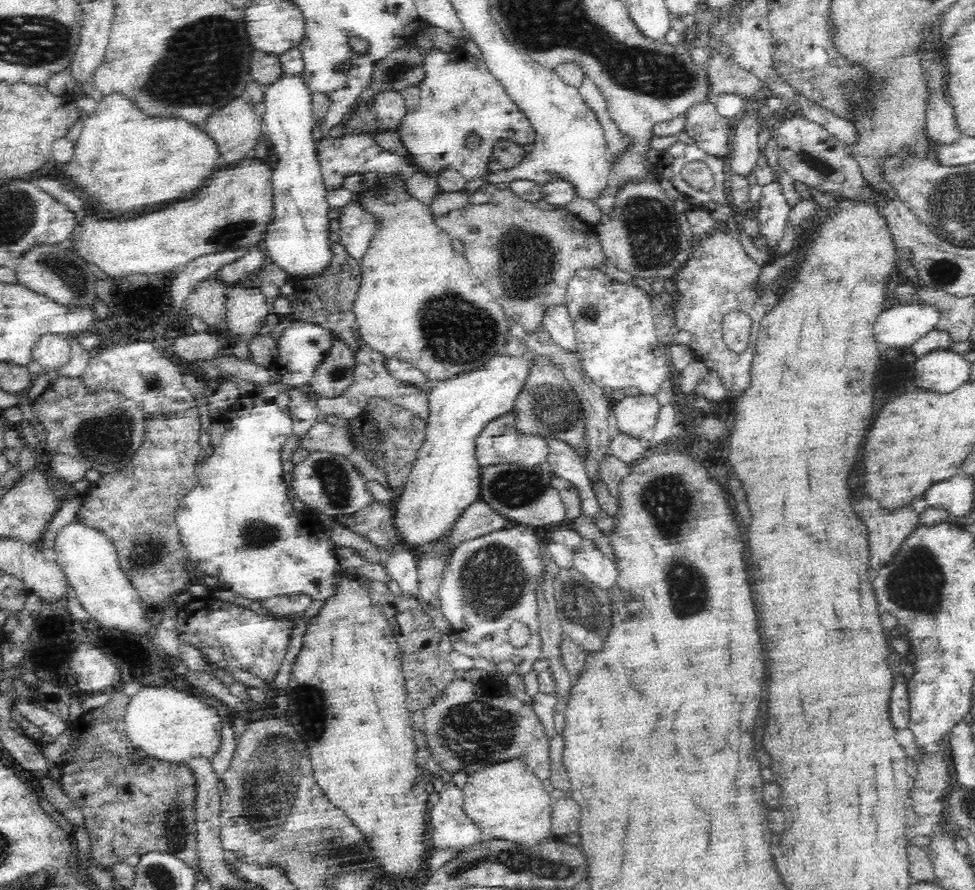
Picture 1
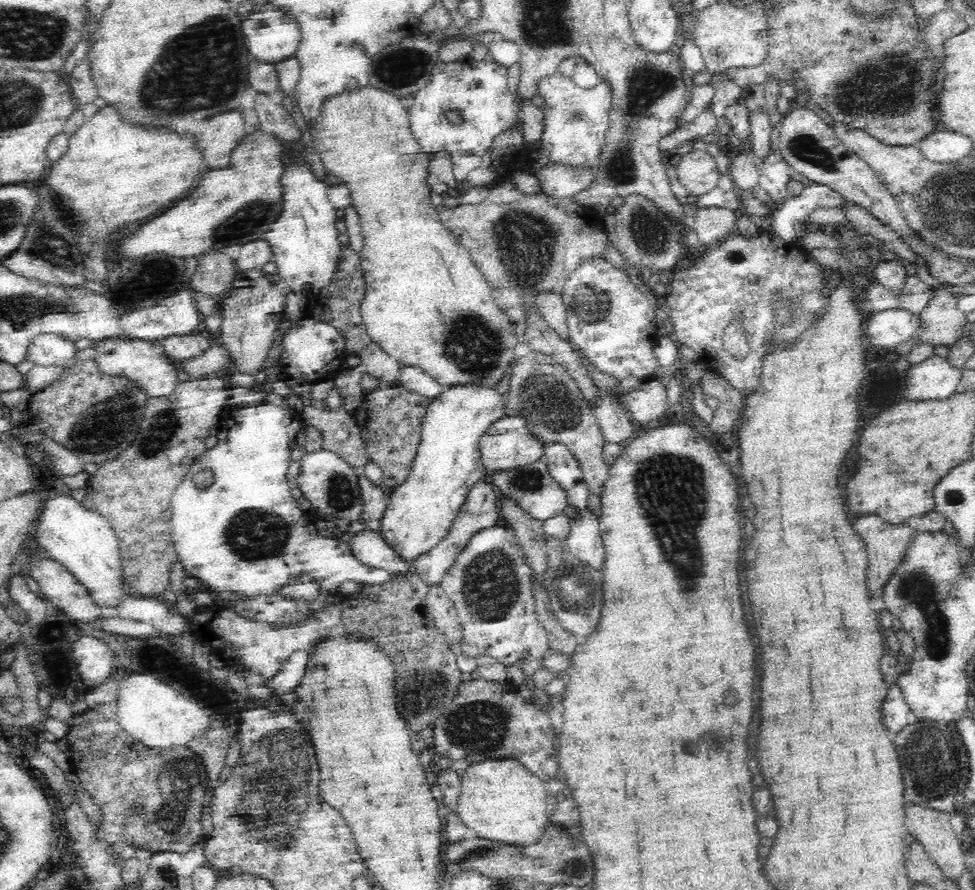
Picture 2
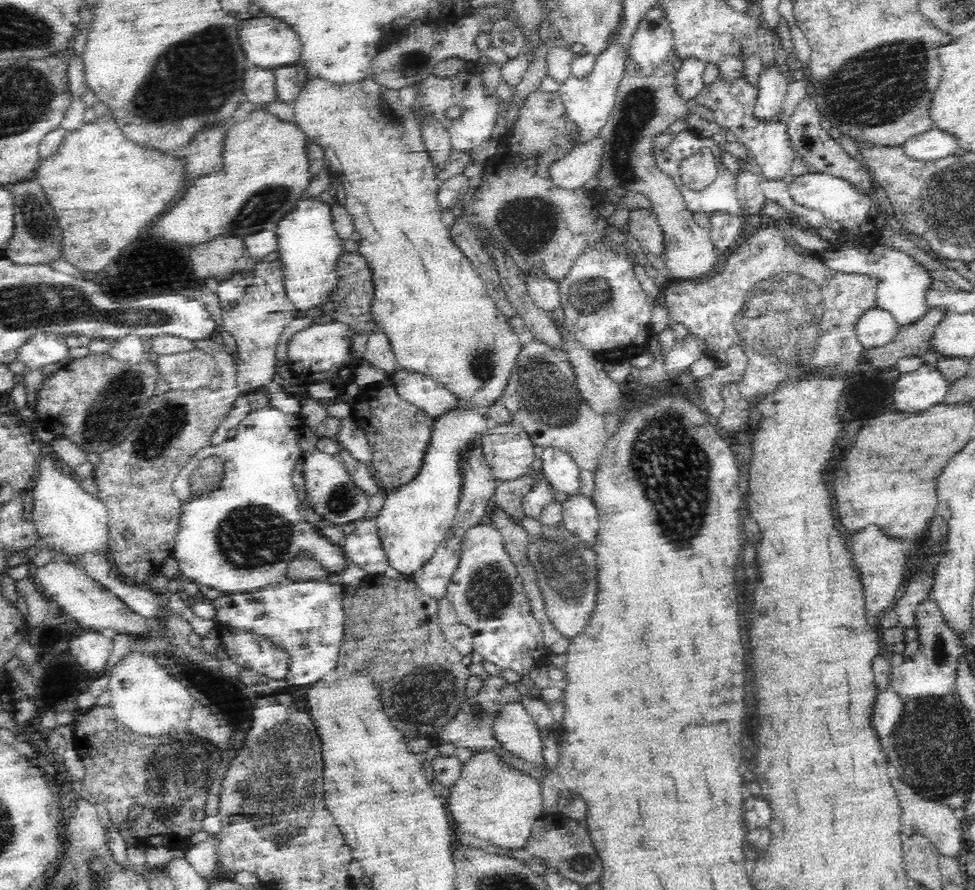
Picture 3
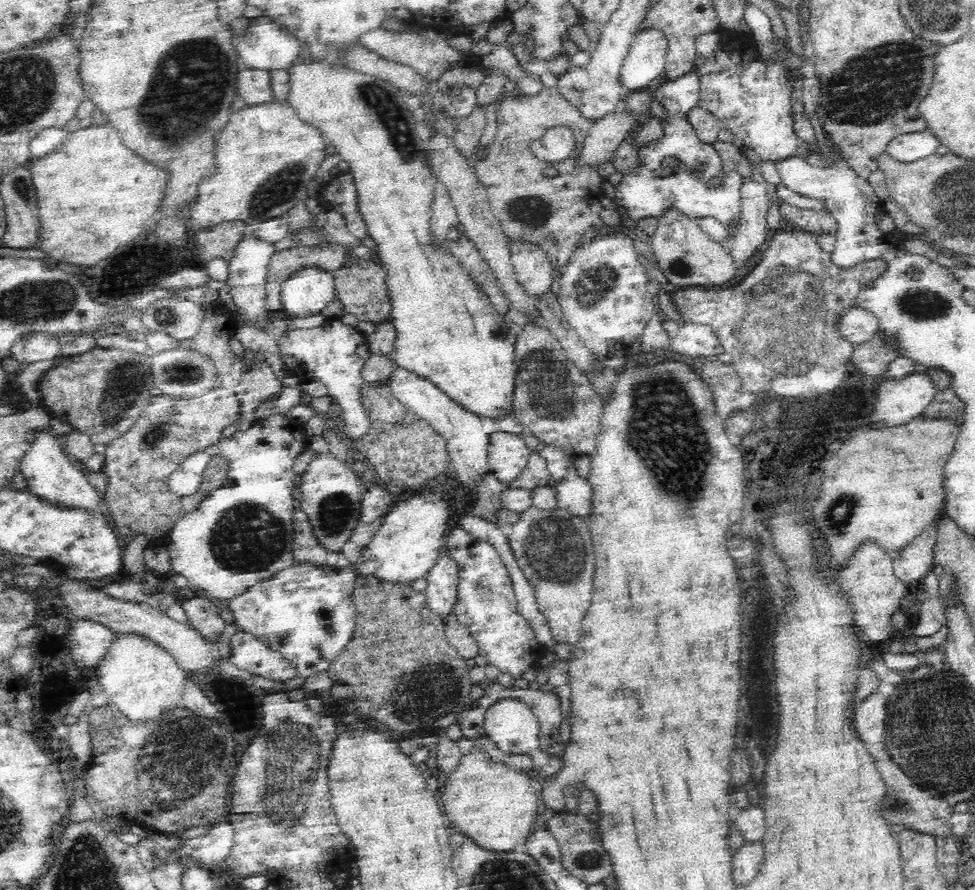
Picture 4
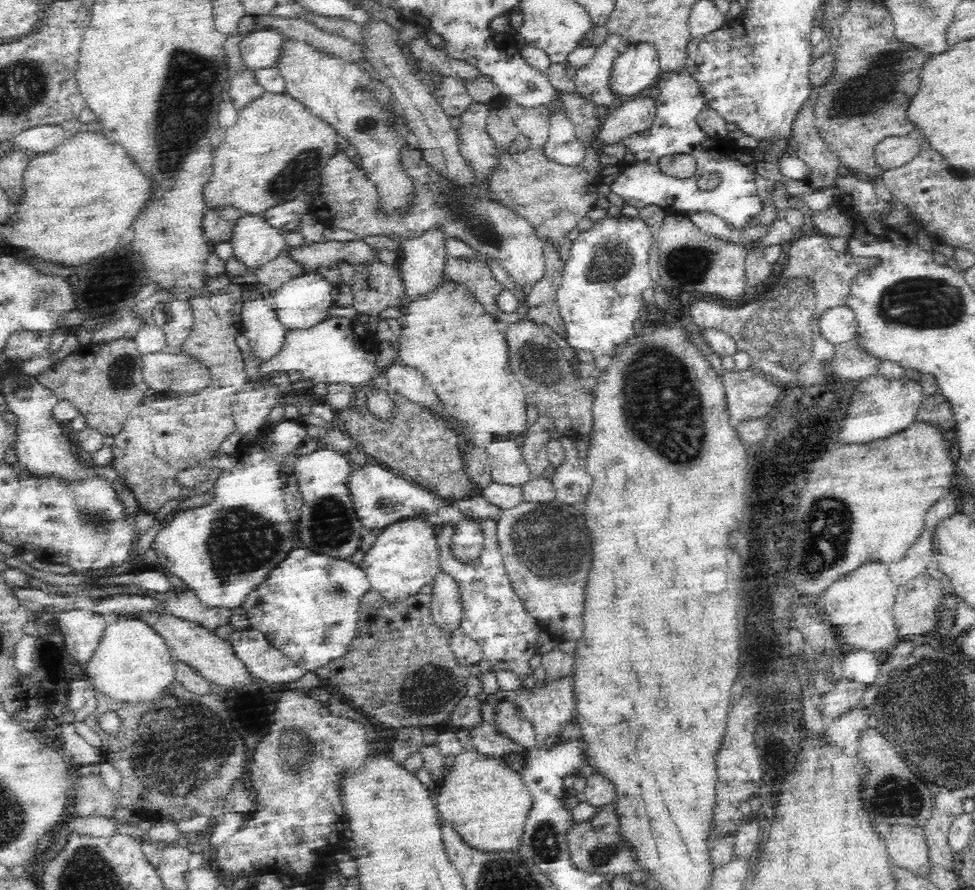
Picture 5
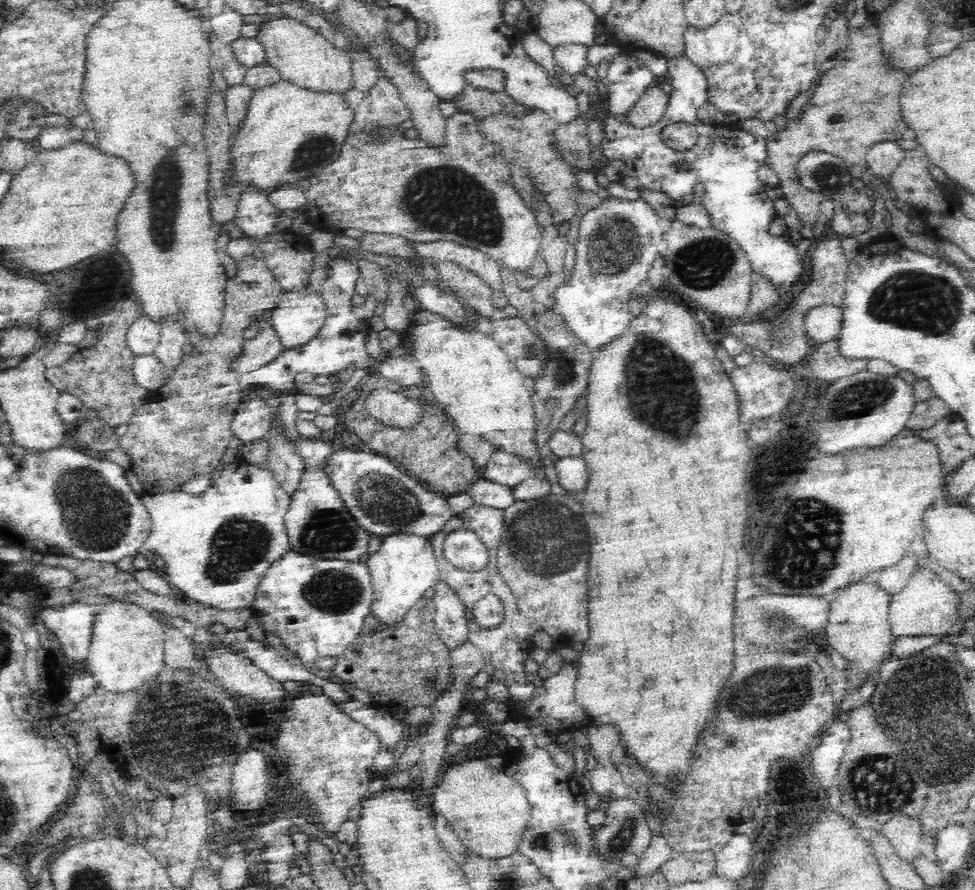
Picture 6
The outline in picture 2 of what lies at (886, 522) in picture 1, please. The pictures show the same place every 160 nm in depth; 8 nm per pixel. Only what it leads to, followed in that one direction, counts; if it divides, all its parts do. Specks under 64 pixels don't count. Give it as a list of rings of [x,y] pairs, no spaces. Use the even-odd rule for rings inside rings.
[[[862,516],[856,524],[856,534],[862,538],[864,546],[867,550],[867,576],[866,584],[869,590],[870,598],[876,600],[876,598],[882,598],[884,596],[884,588],[888,581],[895,576],[898,568],[904,564],[906,560],[906,555],[908,554],[908,548],[910,540],[912,540],[912,530],[910,527],[905,526],[904,523],[899,523],[899,526],[888,526],[884,522],[880,522],[880,518],[876,516]]]

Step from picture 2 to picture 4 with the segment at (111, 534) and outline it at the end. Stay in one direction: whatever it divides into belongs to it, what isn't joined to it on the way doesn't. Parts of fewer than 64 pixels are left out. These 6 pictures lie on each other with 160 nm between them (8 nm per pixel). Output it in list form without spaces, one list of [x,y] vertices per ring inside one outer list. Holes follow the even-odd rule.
[[[49,430],[35,433],[24,456],[20,459],[20,472],[26,479],[27,488],[50,502],[60,504],[62,508],[90,508],[100,510],[102,494],[88,482],[88,476],[78,470],[66,456],[64,450],[65,435],[58,435]]]

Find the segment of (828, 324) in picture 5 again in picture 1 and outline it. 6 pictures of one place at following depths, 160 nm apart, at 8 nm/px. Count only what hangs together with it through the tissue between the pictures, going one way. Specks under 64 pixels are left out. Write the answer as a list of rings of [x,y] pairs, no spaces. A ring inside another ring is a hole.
[[[888,305],[874,321],[874,336],[888,348],[906,348],[933,330],[939,314],[932,306]]]

